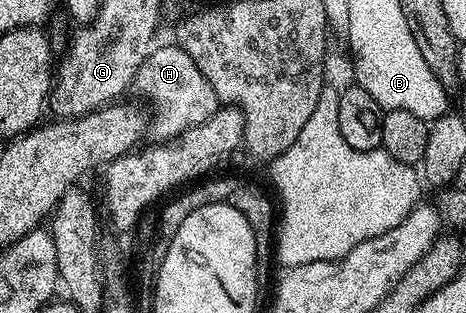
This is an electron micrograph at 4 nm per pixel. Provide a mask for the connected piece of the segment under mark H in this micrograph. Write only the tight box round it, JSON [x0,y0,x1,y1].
[132,42,220,142]

